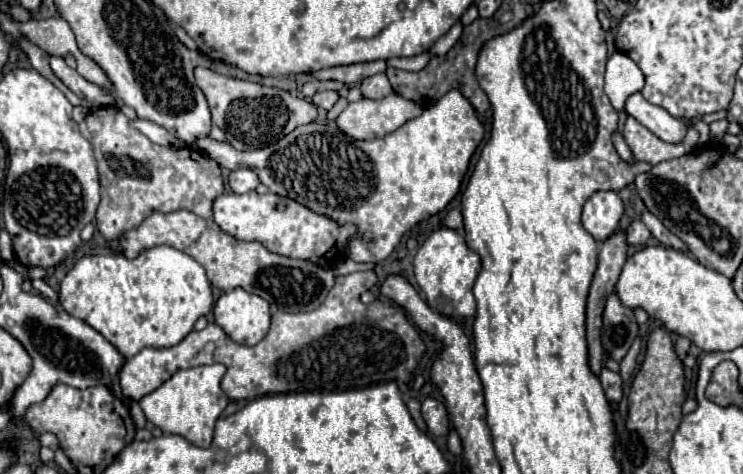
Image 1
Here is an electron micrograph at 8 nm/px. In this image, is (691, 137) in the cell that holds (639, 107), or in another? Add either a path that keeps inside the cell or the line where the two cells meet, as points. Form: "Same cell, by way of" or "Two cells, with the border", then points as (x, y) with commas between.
Two cells, with the border (629, 115), (638, 120), (642, 126), (648, 128), (652, 134), (666, 142), (681, 142), (687, 134)

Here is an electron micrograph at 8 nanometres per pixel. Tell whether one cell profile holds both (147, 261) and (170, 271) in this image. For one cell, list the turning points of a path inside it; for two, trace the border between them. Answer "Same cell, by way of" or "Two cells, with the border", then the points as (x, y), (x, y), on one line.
Same cell, by way of (156, 263)

